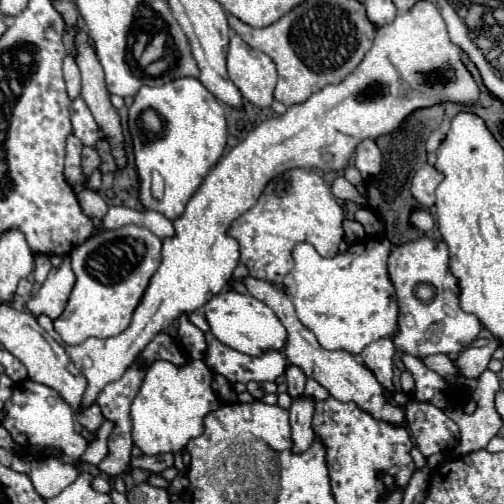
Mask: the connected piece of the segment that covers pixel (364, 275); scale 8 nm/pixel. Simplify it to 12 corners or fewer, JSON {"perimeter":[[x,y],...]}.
{"perimeter":[[391,243],[293,247],[299,321],[359,355],[393,337]]}

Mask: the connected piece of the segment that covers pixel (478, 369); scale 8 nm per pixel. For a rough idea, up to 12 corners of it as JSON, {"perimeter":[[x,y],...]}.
{"perimeter":[[499,339],[485,347],[467,347],[455,359],[459,373],[479,377]]}

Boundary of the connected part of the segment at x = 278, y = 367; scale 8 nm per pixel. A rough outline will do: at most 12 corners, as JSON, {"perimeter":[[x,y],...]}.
{"perimeter":[[209,331],[203,361],[229,383],[275,381],[287,369],[281,351],[251,357]]}

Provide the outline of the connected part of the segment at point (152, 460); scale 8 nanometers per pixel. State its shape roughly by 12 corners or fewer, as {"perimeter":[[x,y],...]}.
{"perimeter":[[171,453],[131,457],[131,467],[161,473],[173,467]]}

